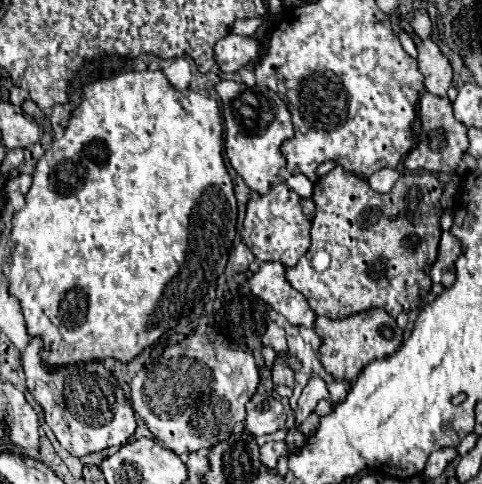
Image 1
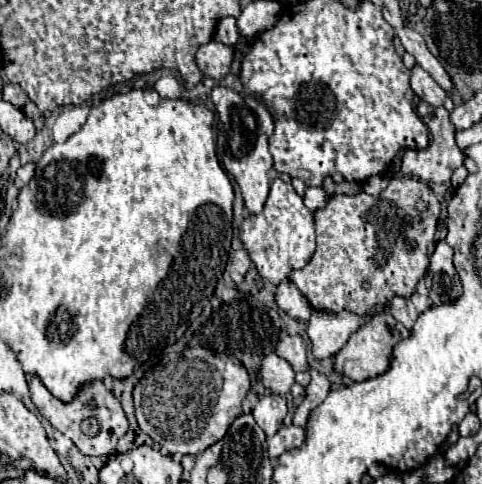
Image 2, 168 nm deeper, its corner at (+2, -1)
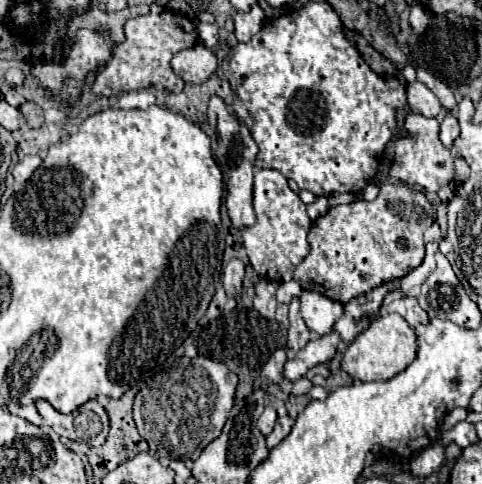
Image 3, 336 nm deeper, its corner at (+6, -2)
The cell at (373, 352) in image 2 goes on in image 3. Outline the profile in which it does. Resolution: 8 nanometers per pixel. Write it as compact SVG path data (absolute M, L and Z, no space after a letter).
M382 314L378 316L366 330L362 330L354 342L348 344L342 370L352 376L354 380L372 382L372 380L390 380L398 372L402 372L416 356L416 334L408 326L408 322L400 314Z

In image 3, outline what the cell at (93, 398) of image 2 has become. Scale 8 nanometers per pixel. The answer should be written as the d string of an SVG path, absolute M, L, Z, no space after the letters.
M36 400L36 408L46 426L50 426L60 436L72 438L74 442L88 442L90 446L102 446L108 436L110 420L98 400L88 400L72 414L54 412L54 406L46 400Z

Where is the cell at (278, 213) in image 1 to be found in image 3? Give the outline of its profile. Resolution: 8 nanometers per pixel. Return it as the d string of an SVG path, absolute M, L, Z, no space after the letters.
M256 170L254 176L254 210L256 224L242 230L244 248L248 252L250 264L256 274L272 282L290 282L294 268L308 256L310 246L306 234L310 230L310 218L306 214L306 204L296 192L288 188L288 182L280 172Z

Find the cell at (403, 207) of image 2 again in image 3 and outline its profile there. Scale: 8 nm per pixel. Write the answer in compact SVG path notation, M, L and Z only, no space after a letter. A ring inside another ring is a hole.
M386 182L380 186L380 194L376 196L376 200L356 200L352 204L338 204L312 222L312 228L308 232L310 254L296 266L294 280L300 284L302 290L318 292L334 302L346 304L354 298L368 294L384 282L404 278L424 260L422 234L434 224L434 216L436 210L420 190L414 190L406 184ZM362 274L366 274L368 280L364 280Z

